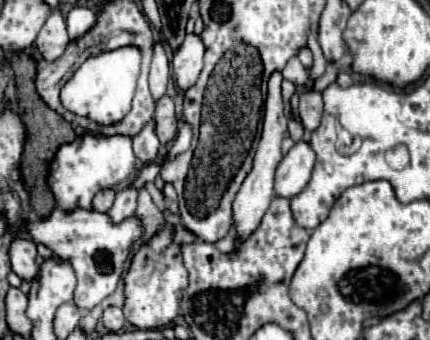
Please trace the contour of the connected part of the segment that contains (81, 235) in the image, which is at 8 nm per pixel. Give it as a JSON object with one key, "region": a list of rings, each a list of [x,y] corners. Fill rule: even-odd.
{"region":[[[56,208],[46,220],[28,222],[28,234],[48,246],[56,256],[68,260],[74,266],[78,286],[74,292],[74,304],[82,310],[92,310],[106,296],[116,290],[116,284],[124,270],[124,260],[128,256],[130,244],[142,234],[142,226],[136,218],[128,218],[120,224],[112,224],[106,214],[88,212],[82,208],[62,210]]]}

